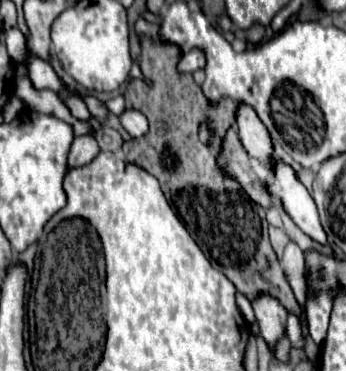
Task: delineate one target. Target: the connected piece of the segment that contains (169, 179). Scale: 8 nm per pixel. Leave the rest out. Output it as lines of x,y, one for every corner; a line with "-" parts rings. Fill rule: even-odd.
142,41
140,69
146,79
152,81
152,89
146,97
142,95
140,101
126,103
126,109
142,111
150,121
150,129
144,137
124,143
126,161
146,169
160,181
164,197
176,207
176,213
182,217
188,233
194,237
202,253
210,259
214,269
222,271
236,285
240,293
252,299
256,291
268,291
270,295
276,295
276,299
280,299
288,311
300,315
300,307
268,239
266,211
252,203
240,183
218,167
220,143
212,147
204,147
200,143
198,125
208,119
208,115
216,117
216,111
208,107
208,101
204,99
202,89
194,83
192,73
180,73
180,87
174,85
174,65
178,65
182,51
174,45
166,47
160,41
-
164,151
170,151
170,155
176,159
172,169
162,165

